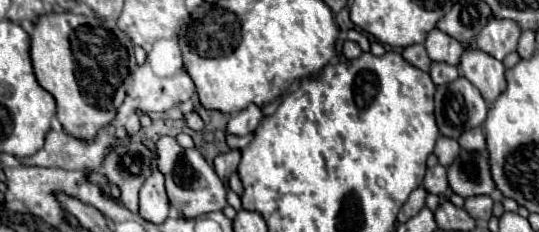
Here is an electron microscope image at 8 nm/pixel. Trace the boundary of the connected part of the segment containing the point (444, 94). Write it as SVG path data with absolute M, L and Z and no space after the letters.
M457 77L449 85L435 91L435 117L441 135L459 139L461 133L481 127L487 117L487 103L479 89L465 77Z

